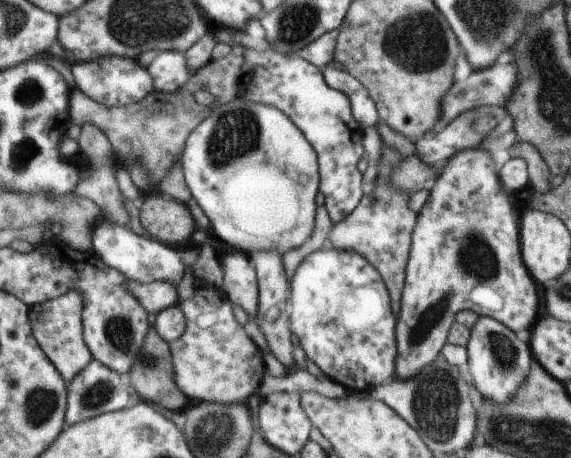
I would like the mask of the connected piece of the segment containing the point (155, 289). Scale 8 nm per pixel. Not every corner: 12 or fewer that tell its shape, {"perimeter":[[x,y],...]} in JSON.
{"perimeter":[[130,279],[128,289],[153,317],[179,304],[177,285]]}

